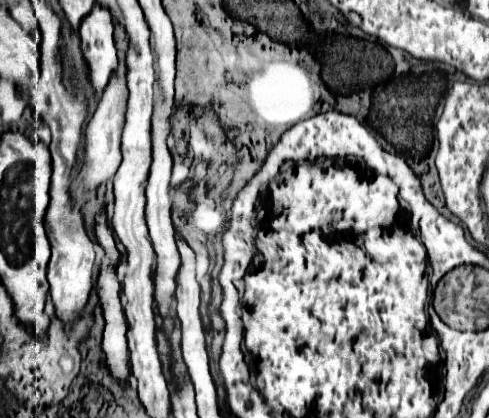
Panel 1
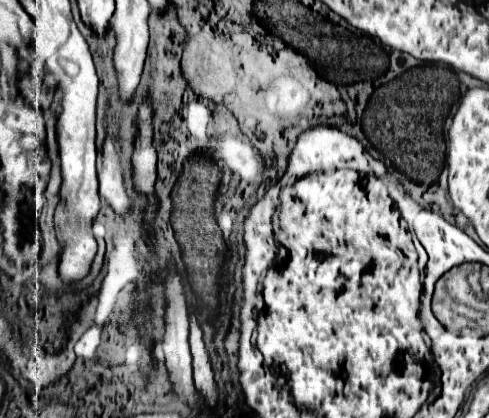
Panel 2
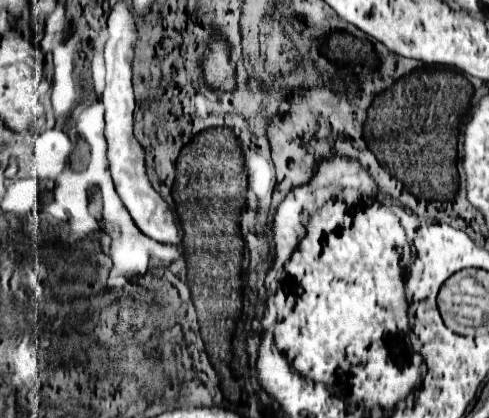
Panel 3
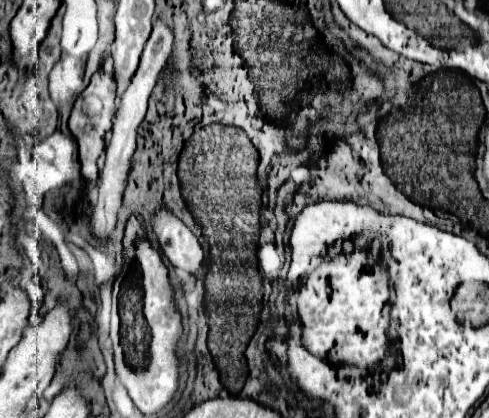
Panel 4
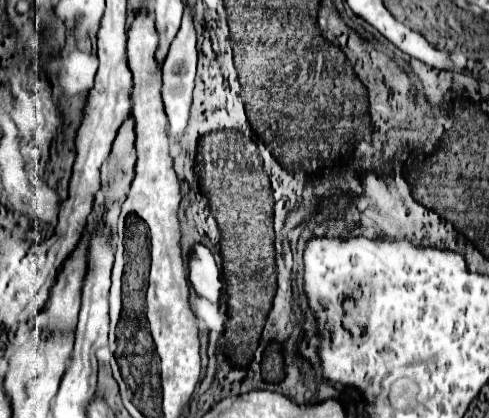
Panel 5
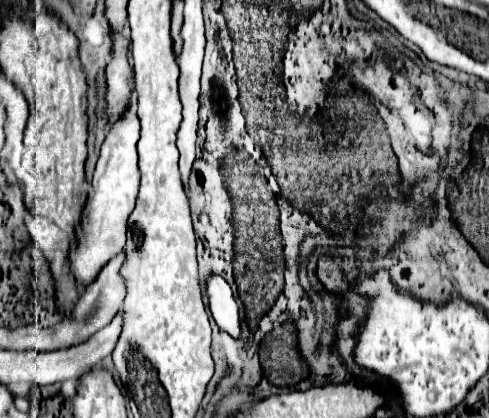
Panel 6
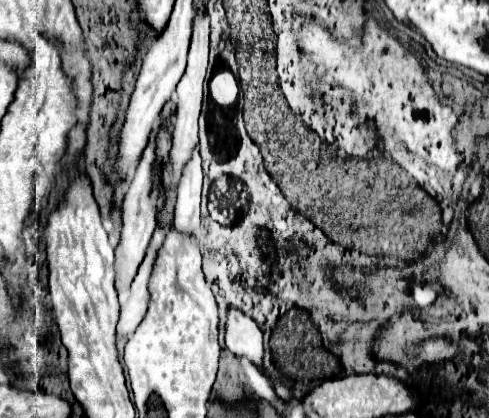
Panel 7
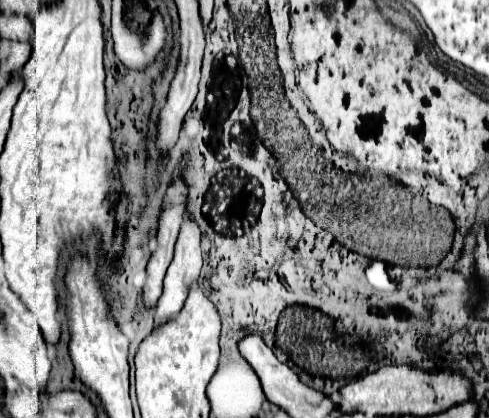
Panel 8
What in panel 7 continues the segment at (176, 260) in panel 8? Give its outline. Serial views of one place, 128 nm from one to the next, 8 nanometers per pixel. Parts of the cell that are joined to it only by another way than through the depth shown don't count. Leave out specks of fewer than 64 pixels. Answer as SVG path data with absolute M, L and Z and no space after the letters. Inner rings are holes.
M196 146L192 150L188 164L184 164L178 188L178 200L174 208L174 226L182 234L200 236L200 190L202 190L202 168Z

